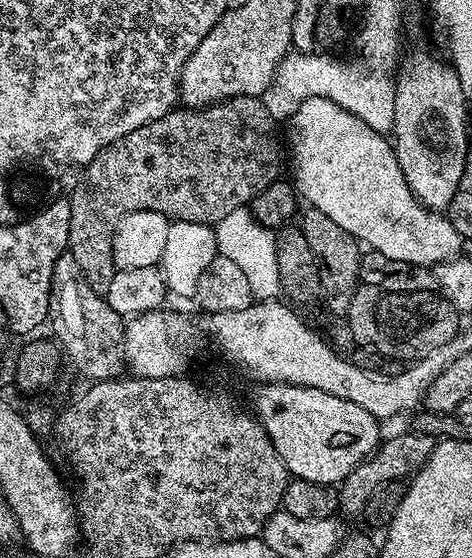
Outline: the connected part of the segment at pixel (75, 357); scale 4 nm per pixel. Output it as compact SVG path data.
M70 253L55 259L55 271L51 275L49 292L49 321L58 329L55 334L64 356L73 360L73 365L89 377L90 382L111 381L122 376L125 363L126 322L105 302L104 296L97 293L83 279L79 263Z

